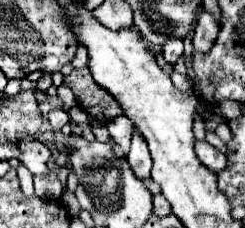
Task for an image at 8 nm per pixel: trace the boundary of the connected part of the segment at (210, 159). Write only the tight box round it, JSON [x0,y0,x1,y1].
[195,141,227,173]

